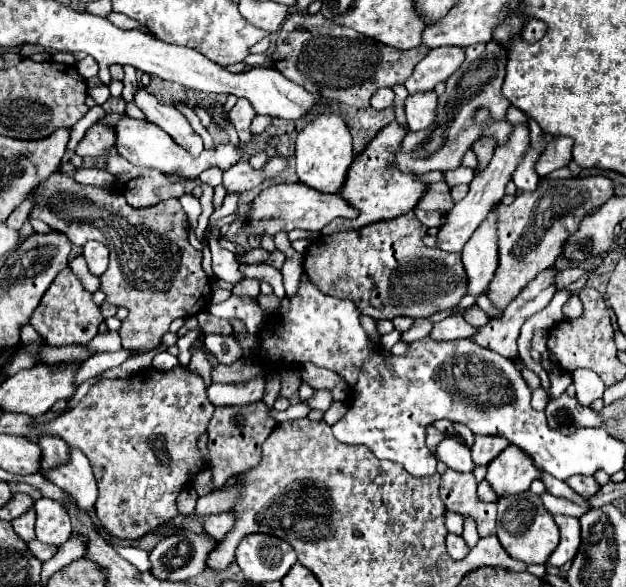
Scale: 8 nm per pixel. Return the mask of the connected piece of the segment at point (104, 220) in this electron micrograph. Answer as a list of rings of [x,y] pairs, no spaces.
[[[67,173],[51,175],[51,179],[47,179],[47,183],[41,183],[41,187],[37,187],[33,195],[35,195],[35,209],[31,217],[41,219],[51,229],[65,233],[73,245],[85,245],[89,239],[95,239],[107,245],[107,249],[111,251],[109,267],[99,277],[101,281],[99,289],[107,295],[105,299],[107,303],[129,309],[127,319],[123,319],[119,327],[119,335],[123,339],[125,349],[131,349],[137,353],[155,349],[161,343],[161,337],[169,331],[169,325],[173,319],[197,315],[211,303],[209,277],[201,269],[201,253],[189,245],[189,235],[185,231],[187,215],[183,213],[177,199],[167,199],[163,203],[157,203],[145,209],[133,209],[131,205],[127,205],[121,193],[79,185]]]

